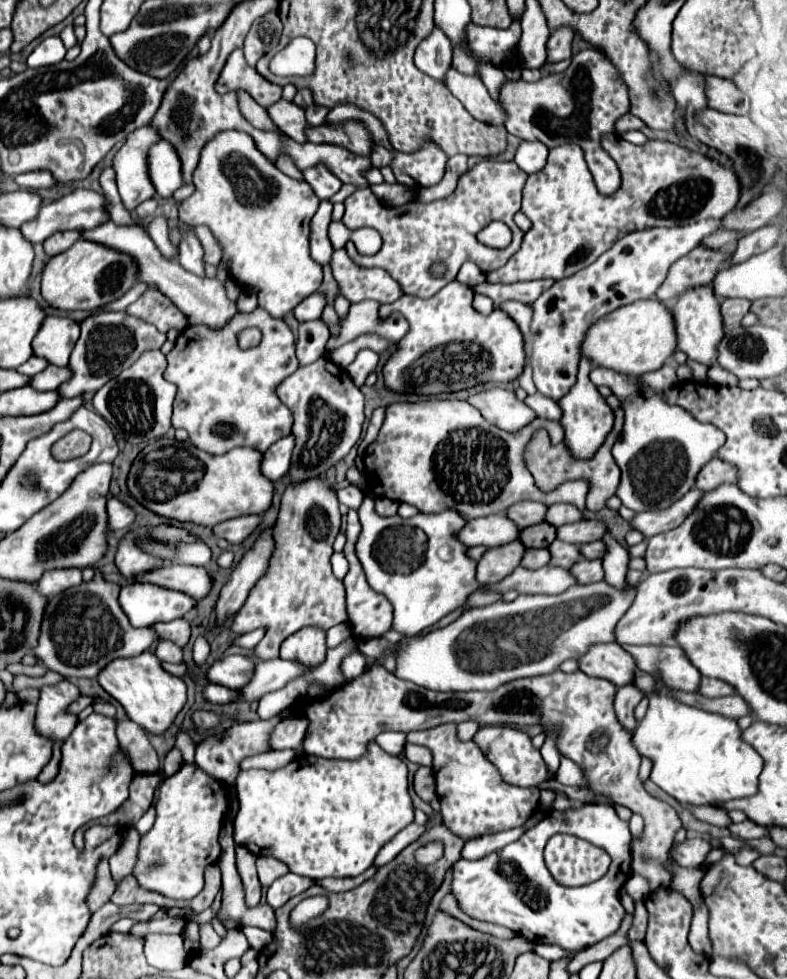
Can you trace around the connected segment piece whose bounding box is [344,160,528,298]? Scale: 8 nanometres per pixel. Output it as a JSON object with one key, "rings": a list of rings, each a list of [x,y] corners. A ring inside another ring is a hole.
{"rings":[[[484,160],[462,176],[452,196],[428,204],[412,201],[400,208],[382,204],[370,188],[358,188],[352,196],[344,200],[344,224],[350,230],[358,230],[362,226],[378,230],[382,236],[382,248],[374,256],[364,256],[356,250],[352,242],[348,242],[346,252],[360,266],[384,268],[406,294],[430,298],[456,278],[460,266],[466,260],[476,262],[480,270],[488,274],[496,268],[502,268],[518,252],[524,232],[516,226],[514,214],[520,210],[526,178],[528,174],[522,172],[514,162]],[[492,220],[502,220],[512,230],[512,244],[504,250],[490,248],[476,238],[476,234]],[[440,262],[446,266],[446,272],[442,276],[432,276],[430,268]]]}

